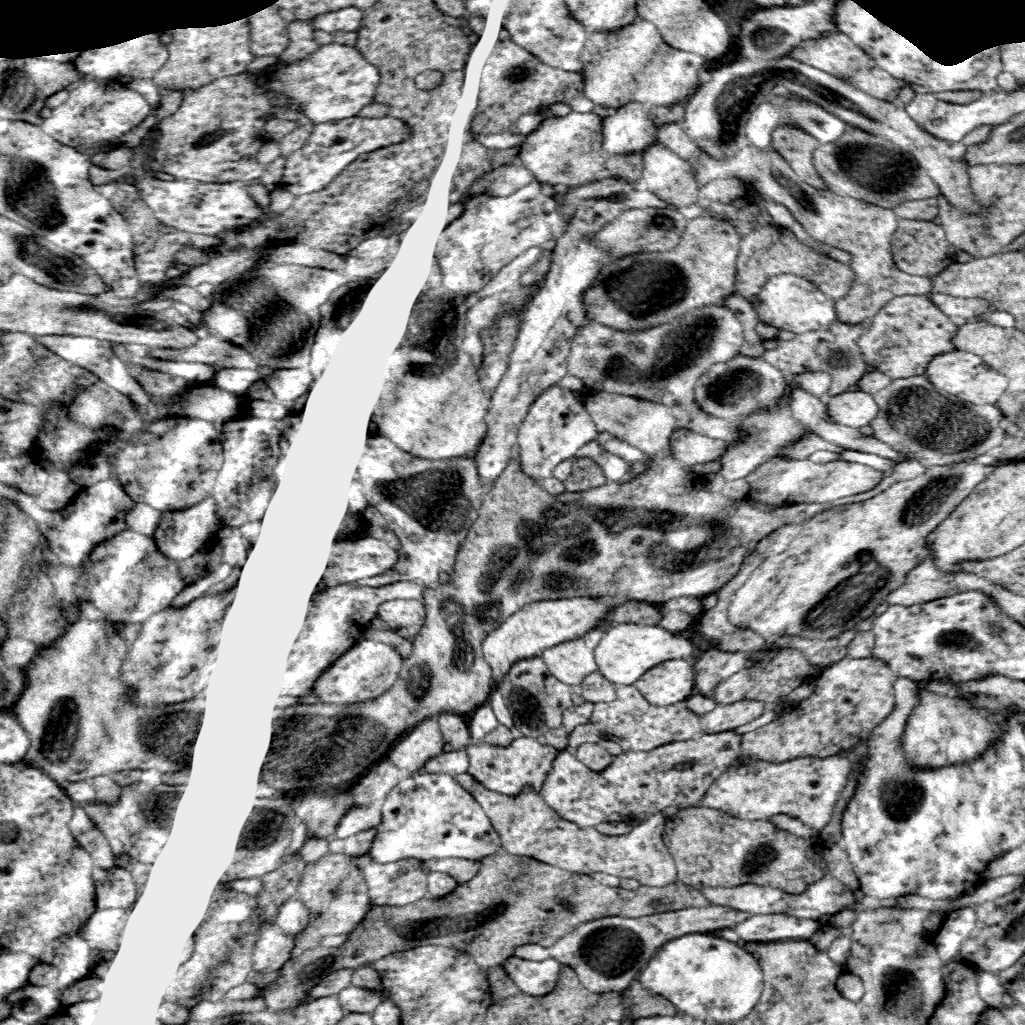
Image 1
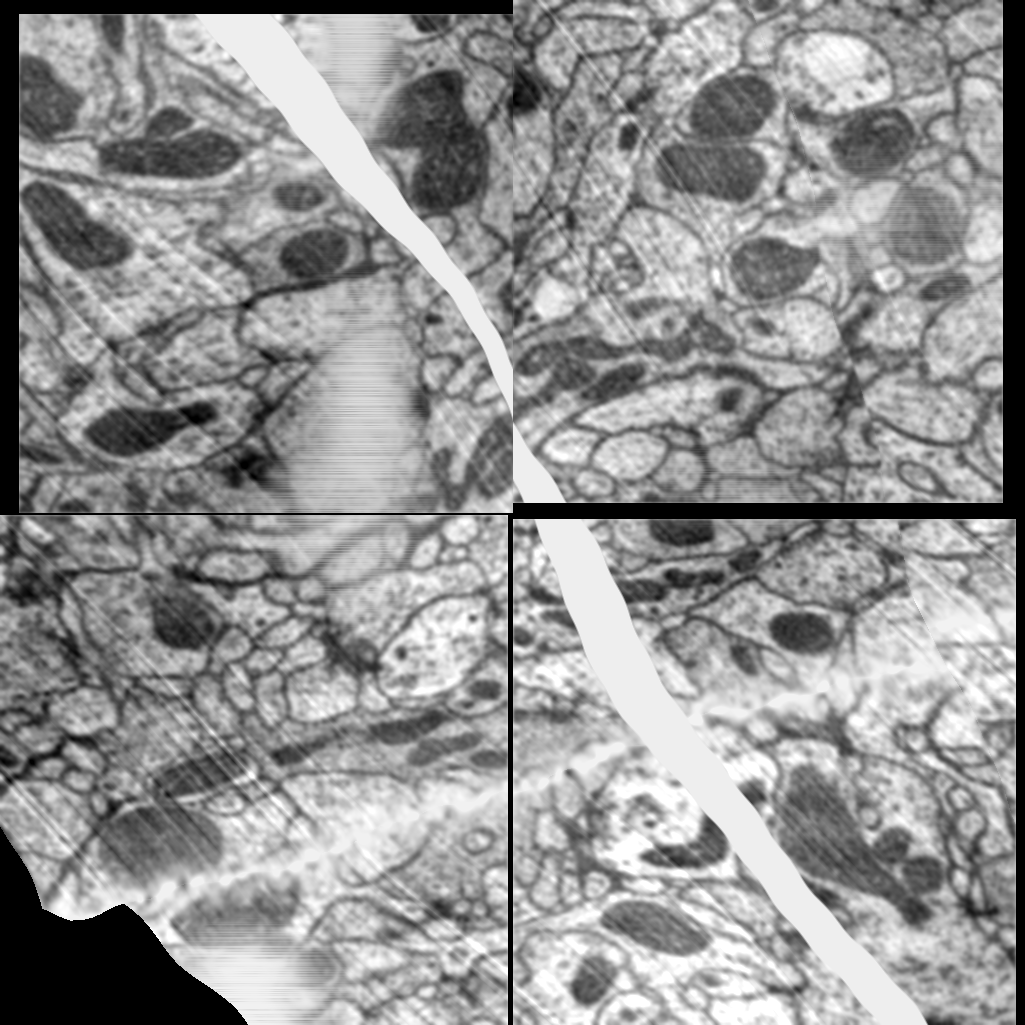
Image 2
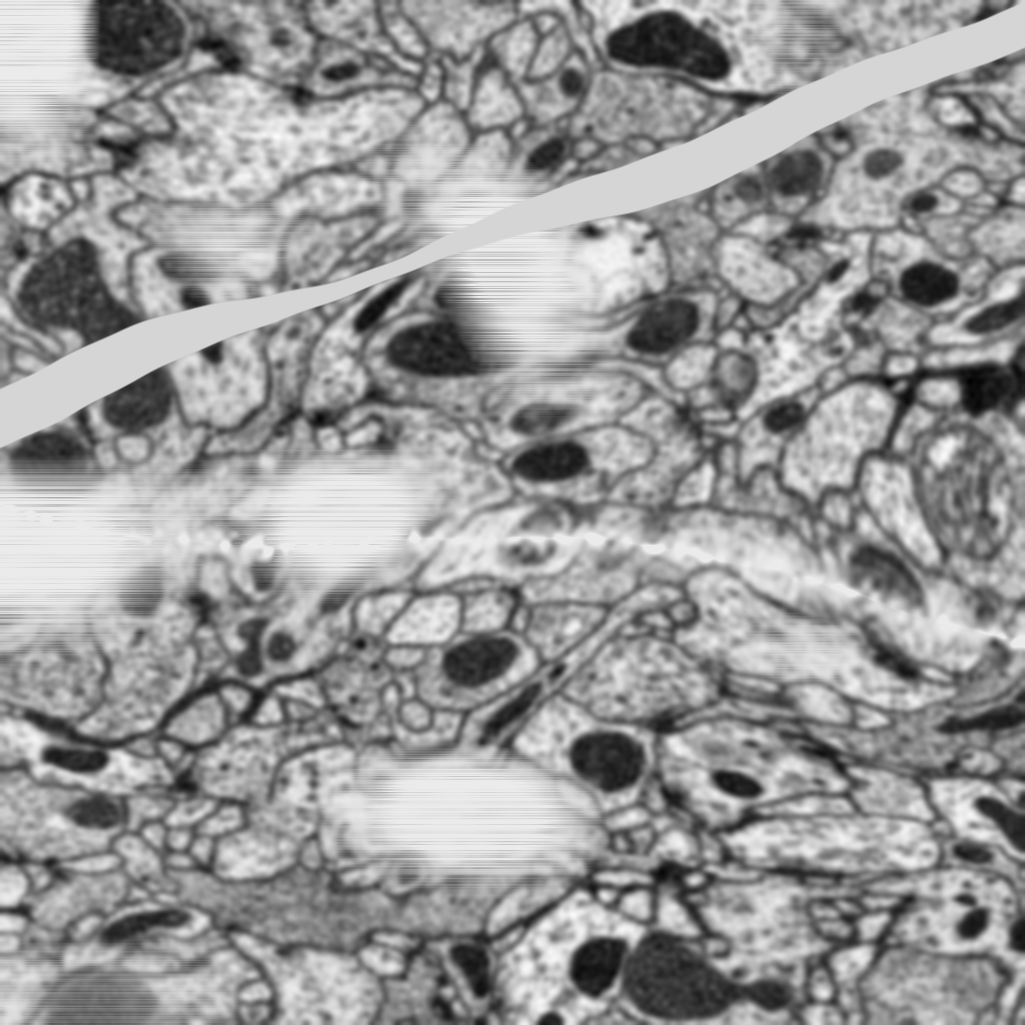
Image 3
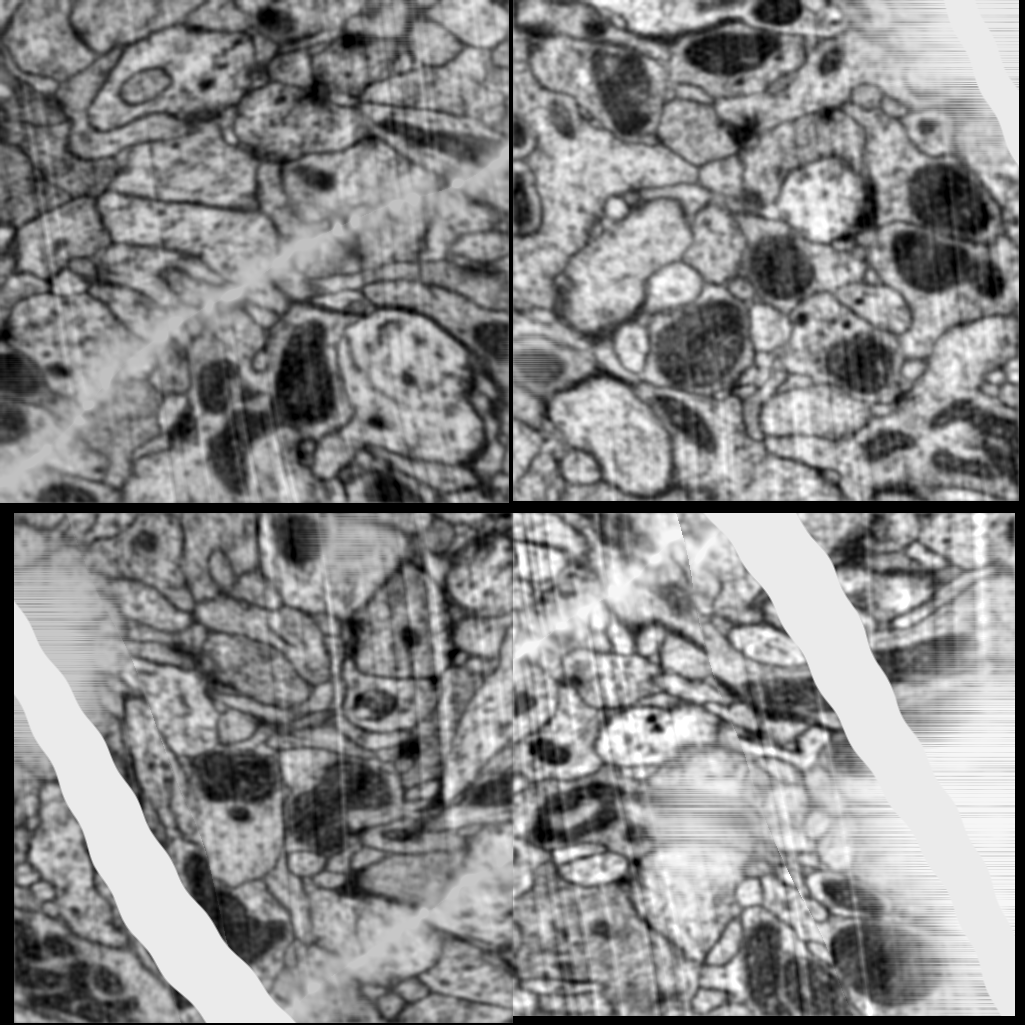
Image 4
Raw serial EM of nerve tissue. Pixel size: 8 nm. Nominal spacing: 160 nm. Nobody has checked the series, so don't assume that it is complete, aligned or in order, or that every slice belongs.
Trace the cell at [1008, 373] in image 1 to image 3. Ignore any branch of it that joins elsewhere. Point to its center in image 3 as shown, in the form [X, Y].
[744, 264]

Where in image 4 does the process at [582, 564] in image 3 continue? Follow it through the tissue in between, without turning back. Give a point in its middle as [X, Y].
[392, 16]

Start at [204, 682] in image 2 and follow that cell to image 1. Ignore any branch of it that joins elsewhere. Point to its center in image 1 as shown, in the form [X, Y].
[273, 953]

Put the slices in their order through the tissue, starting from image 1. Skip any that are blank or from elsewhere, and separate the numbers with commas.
1, 4, 2, 3

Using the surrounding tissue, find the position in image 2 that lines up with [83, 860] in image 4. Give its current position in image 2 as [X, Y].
[579, 234]

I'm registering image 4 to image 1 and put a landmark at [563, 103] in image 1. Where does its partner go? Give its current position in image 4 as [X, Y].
[101, 575]

